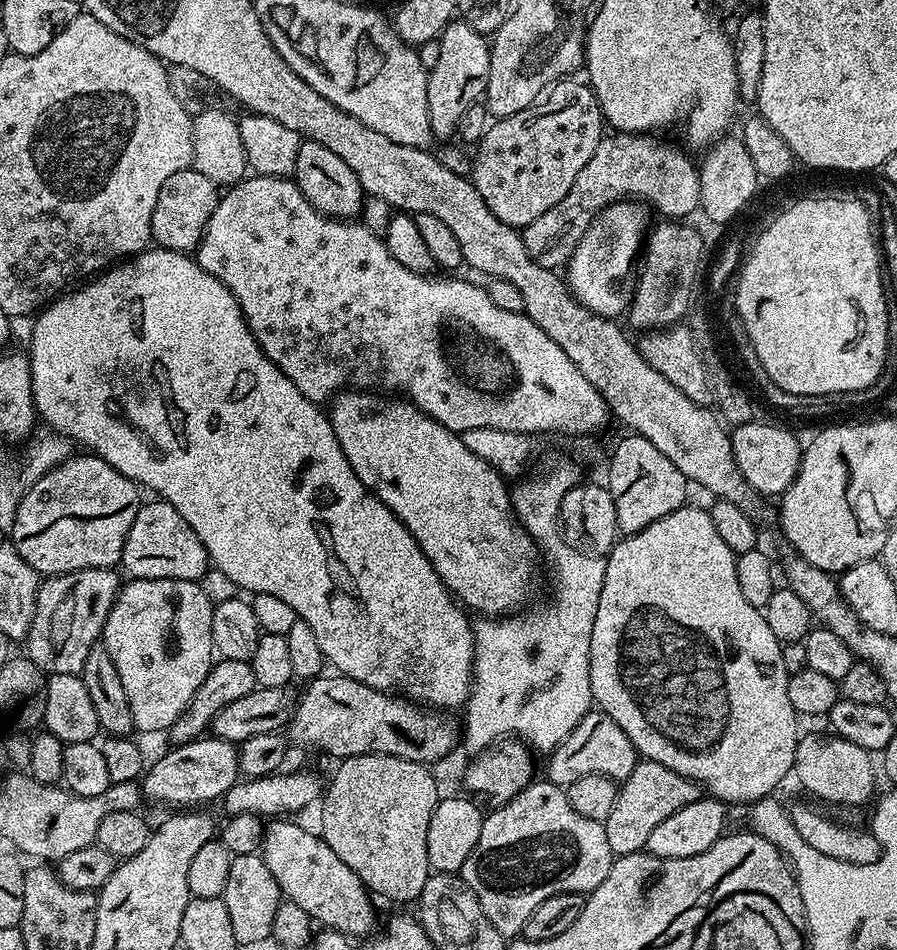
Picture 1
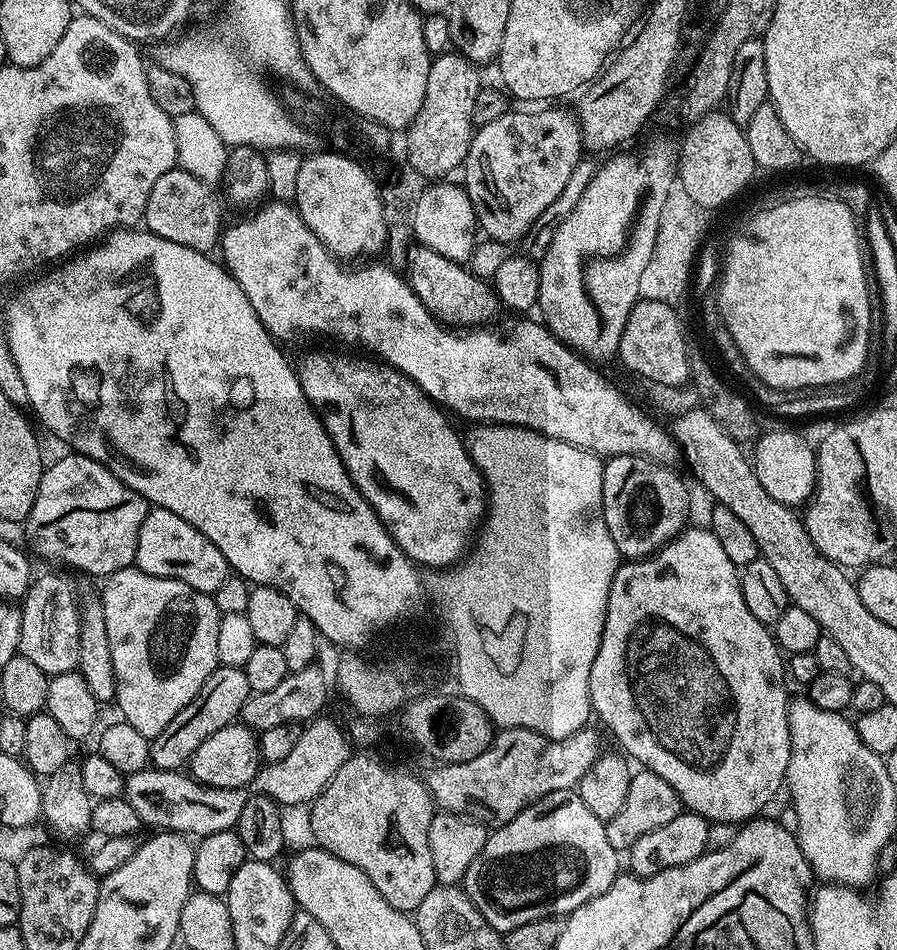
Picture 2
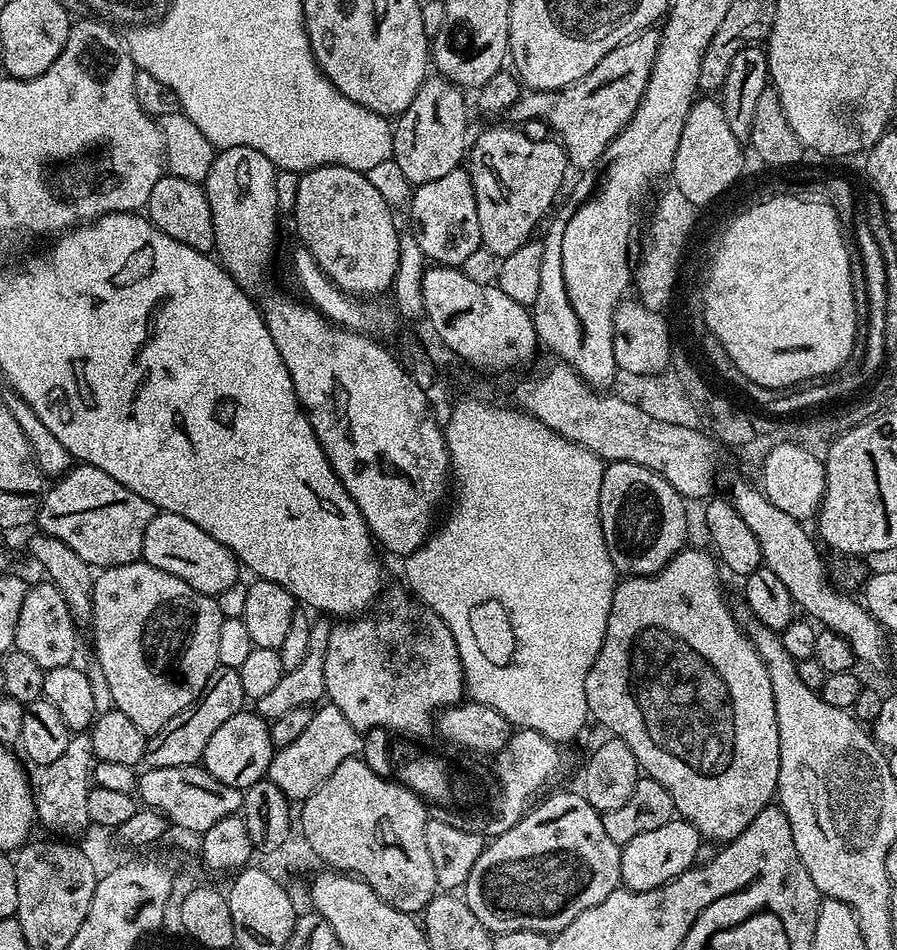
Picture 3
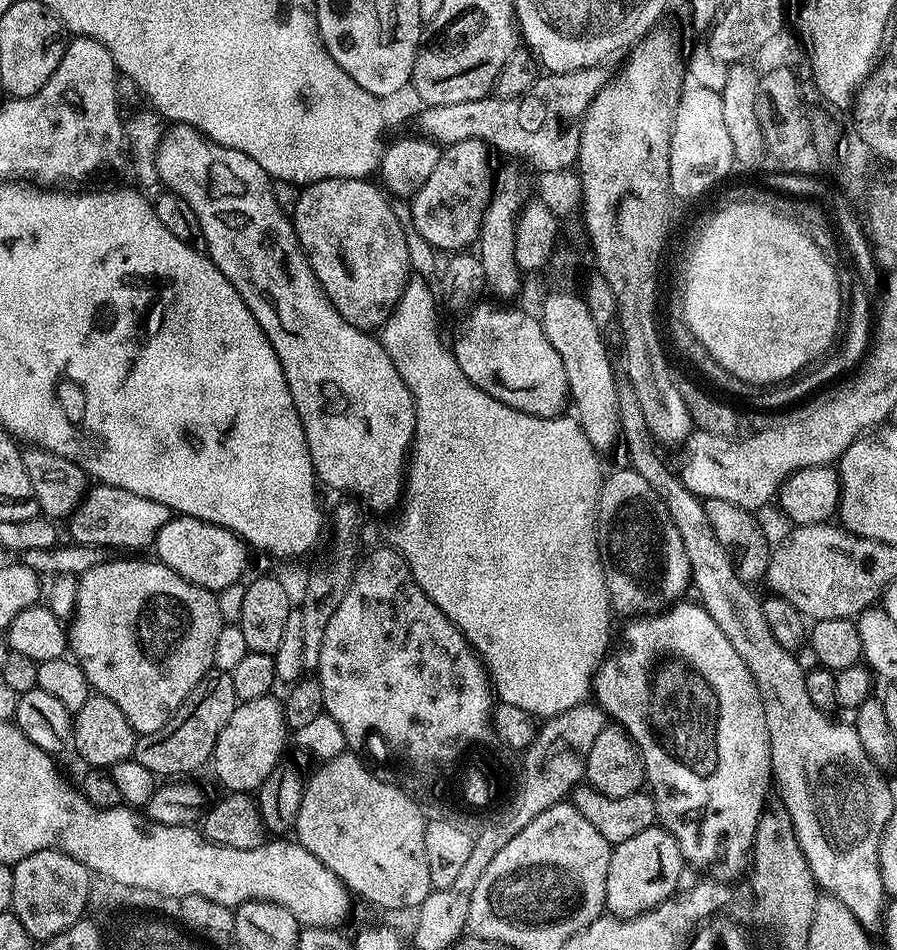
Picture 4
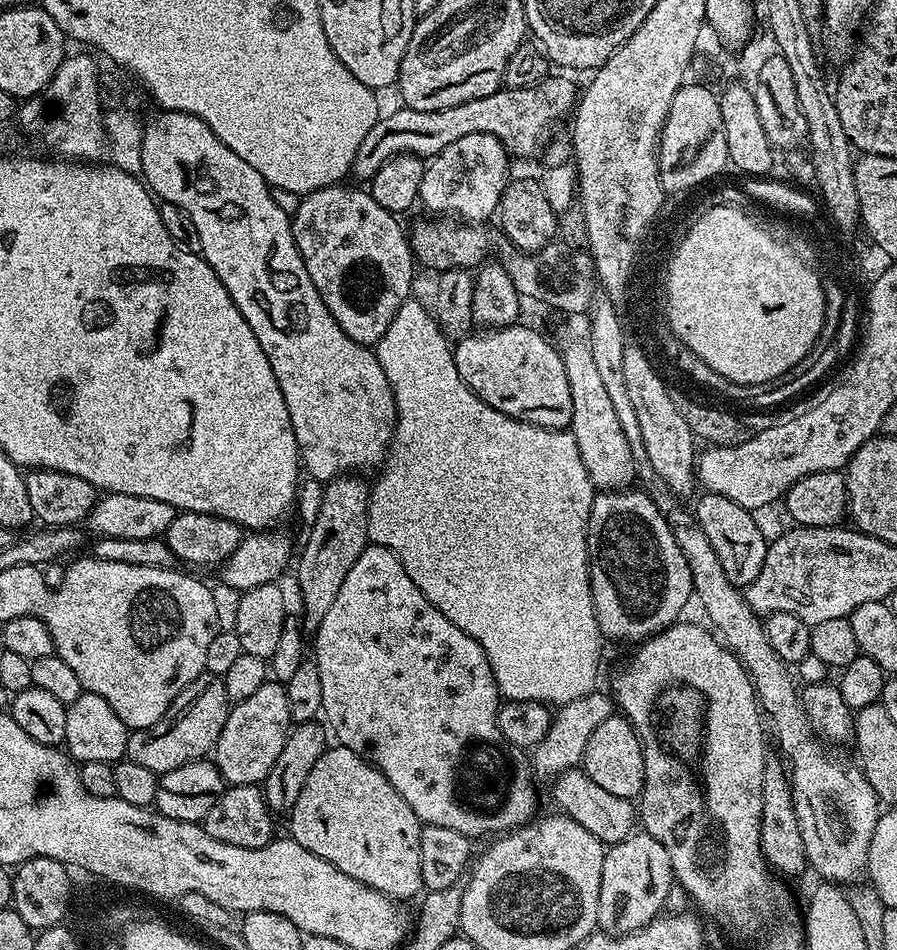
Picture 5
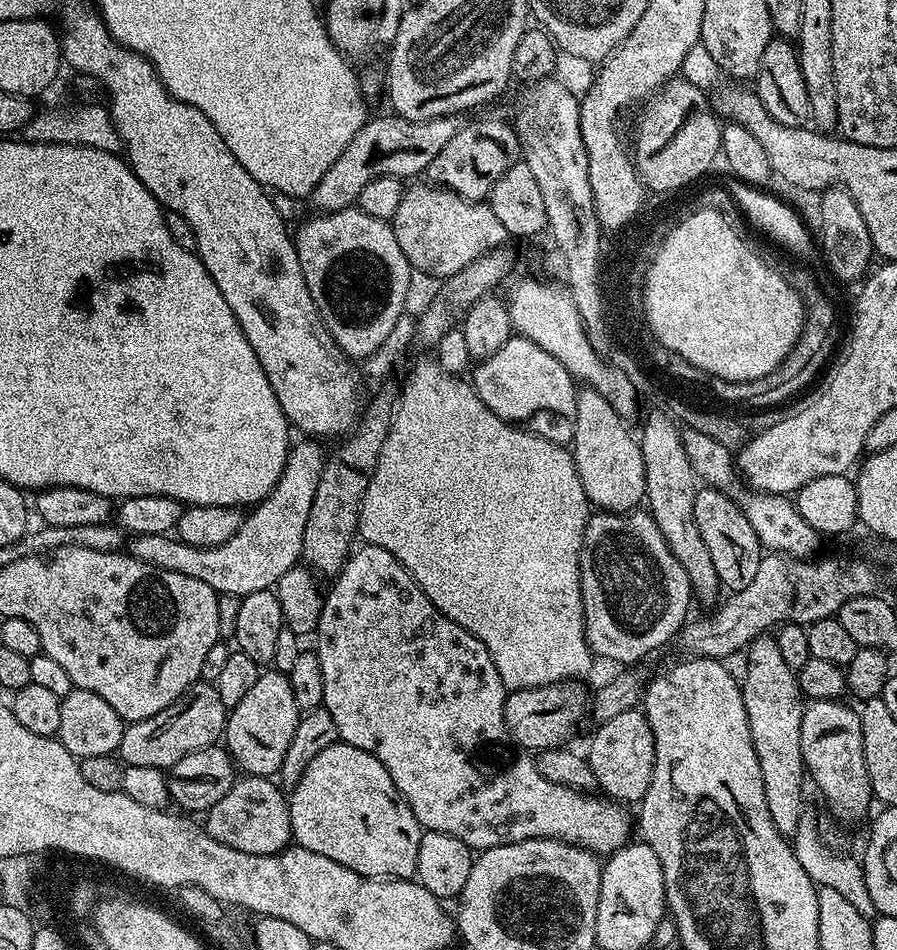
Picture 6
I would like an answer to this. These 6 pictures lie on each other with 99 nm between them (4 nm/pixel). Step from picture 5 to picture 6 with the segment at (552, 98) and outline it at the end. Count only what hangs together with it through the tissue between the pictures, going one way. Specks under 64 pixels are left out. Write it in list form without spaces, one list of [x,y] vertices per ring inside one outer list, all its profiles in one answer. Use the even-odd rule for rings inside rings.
[[[395,114],[369,119],[350,138],[350,146],[338,154],[338,162],[322,174],[322,182],[314,186],[310,203],[317,213],[337,212],[342,208],[351,208],[362,194],[366,182],[374,182],[379,176],[398,176],[409,178],[423,173],[438,158],[438,153],[458,134],[462,120],[460,116],[443,116],[433,120],[407,120]]]

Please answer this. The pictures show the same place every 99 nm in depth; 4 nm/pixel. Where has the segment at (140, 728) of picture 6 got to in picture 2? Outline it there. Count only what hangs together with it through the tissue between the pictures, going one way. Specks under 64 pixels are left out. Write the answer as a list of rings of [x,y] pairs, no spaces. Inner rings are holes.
[[[217,666],[210,674],[210,678],[206,678],[202,690],[198,690],[196,697],[186,706],[182,706],[182,710],[178,710],[174,718],[170,718],[166,730],[151,737],[151,767],[171,772],[183,769],[191,761],[194,750],[198,750],[198,746],[202,746],[202,742],[206,742],[210,734],[218,734],[218,730],[222,730],[239,717],[242,706],[251,695],[253,693],[250,690],[250,682],[246,682],[243,668]]]

